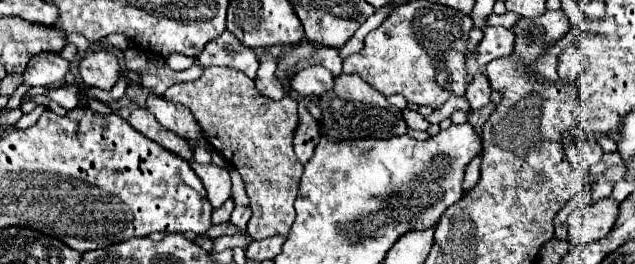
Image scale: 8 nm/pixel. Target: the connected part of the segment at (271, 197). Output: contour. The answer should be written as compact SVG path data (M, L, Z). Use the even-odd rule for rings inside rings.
M205 67L197 81L177 83L163 97L185 105L203 127L211 147L241 173L253 209L247 233L259 241L275 235L287 237L295 221L293 201L303 173L303 165L297 161L291 143L299 101L293 97L283 97L281 101L265 97L243 71L231 67Z

